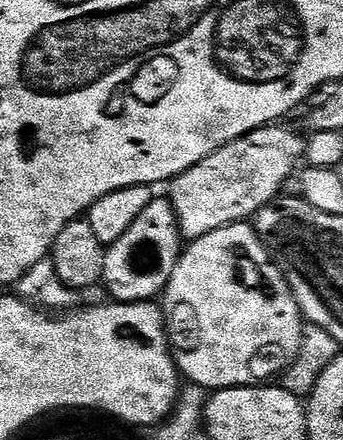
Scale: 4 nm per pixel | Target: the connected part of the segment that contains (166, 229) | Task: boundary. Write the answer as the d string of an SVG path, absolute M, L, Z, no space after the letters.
M153 198L152 203L146 205L146 209L142 209L138 221L134 221L134 225L130 225L130 229L126 229L126 233L122 233L122 237L118 237L118 241L111 243L105 250L103 286L108 286L108 291L112 294L109 296L117 303L147 303L155 300L168 286L181 254L182 234L176 210L167 198Z

